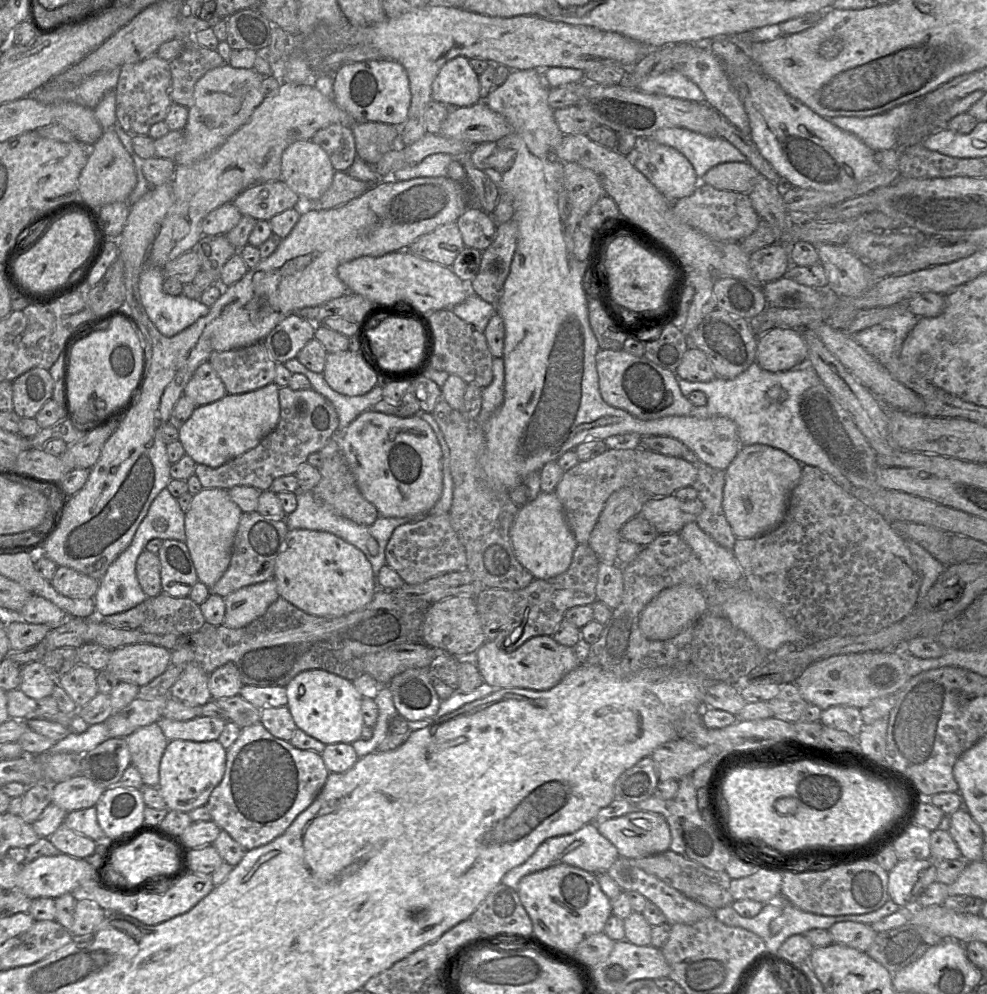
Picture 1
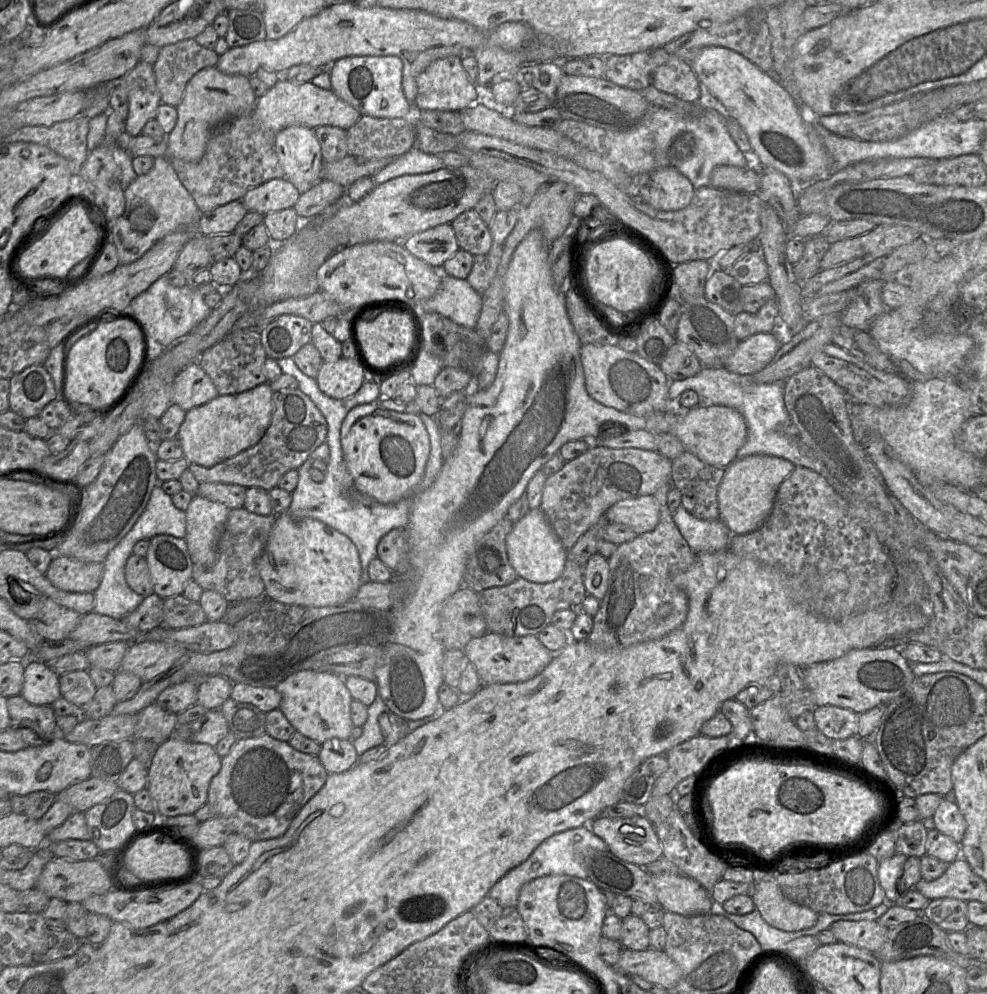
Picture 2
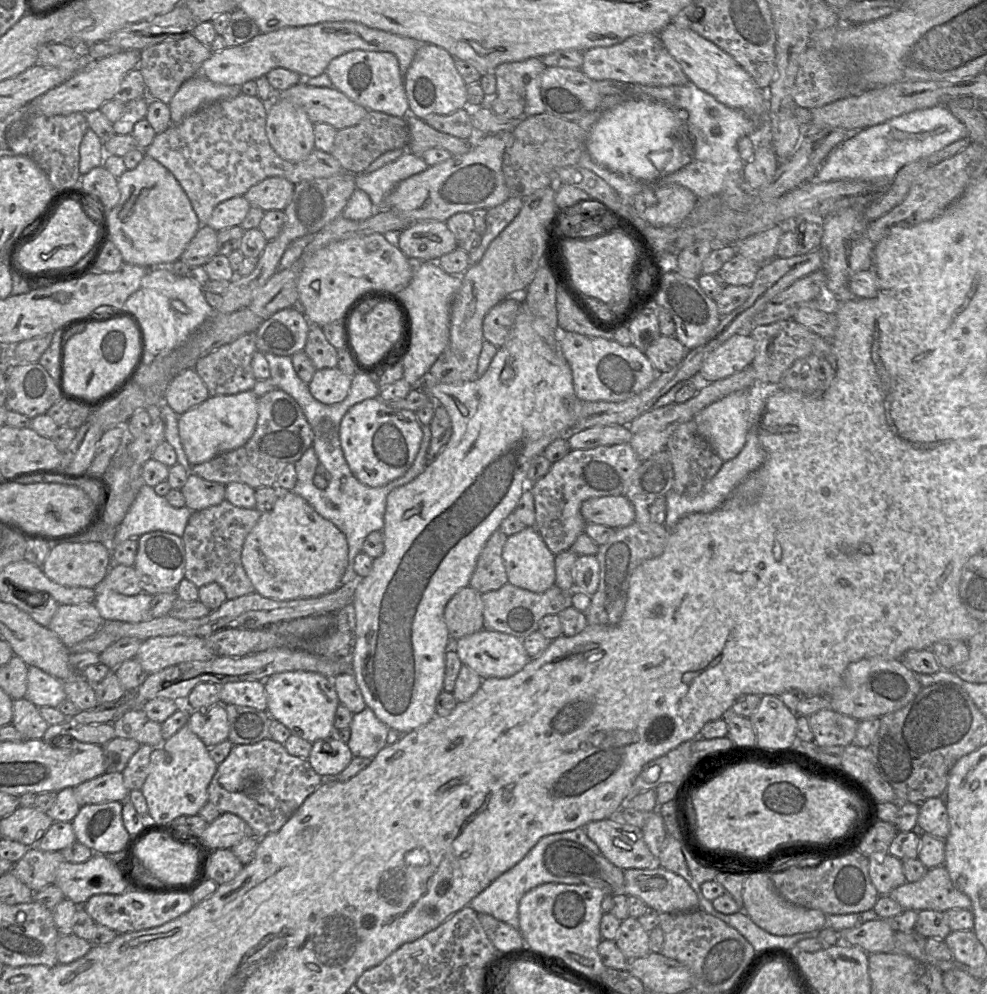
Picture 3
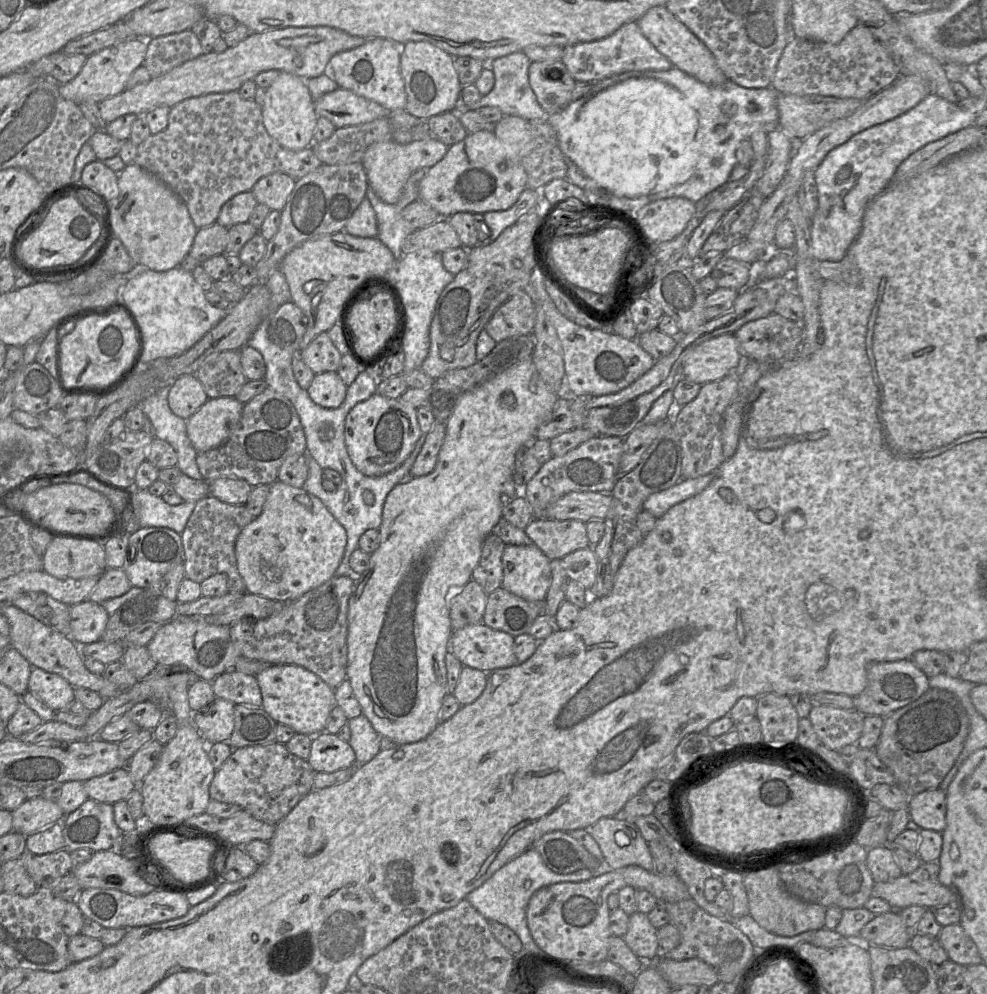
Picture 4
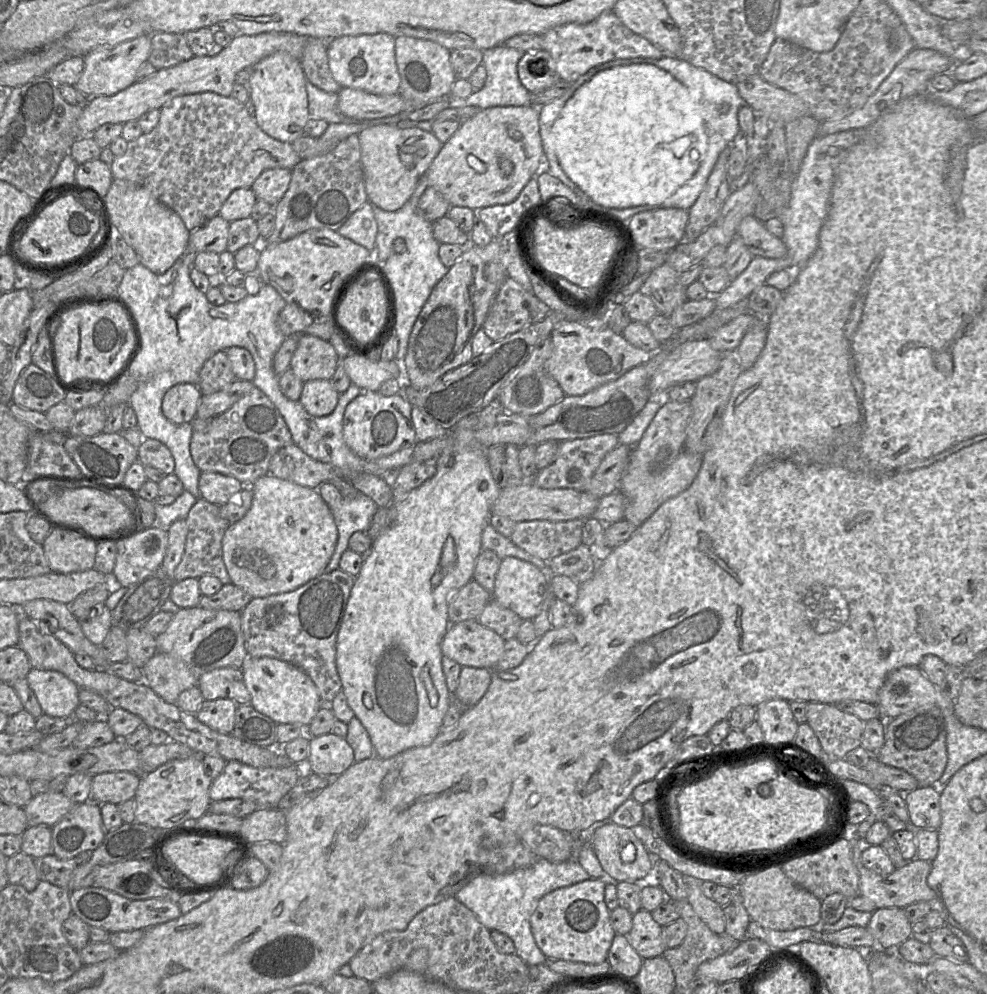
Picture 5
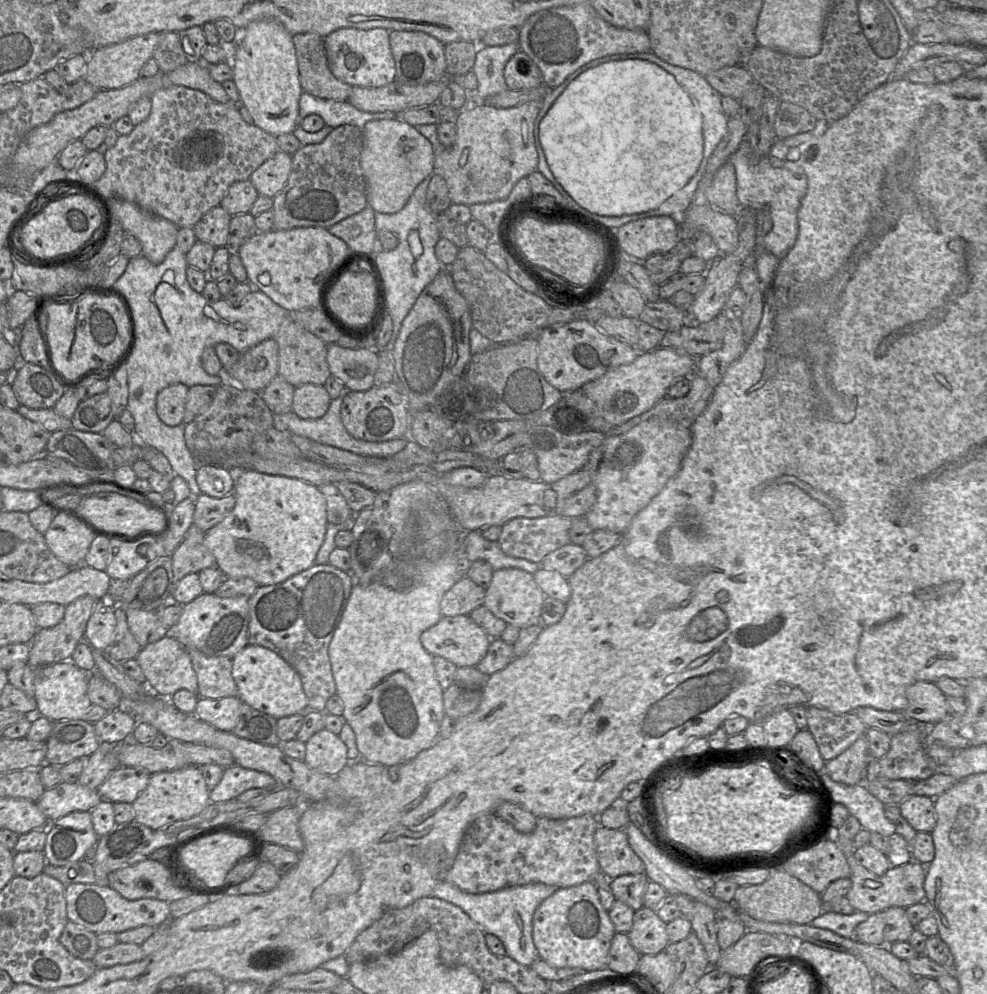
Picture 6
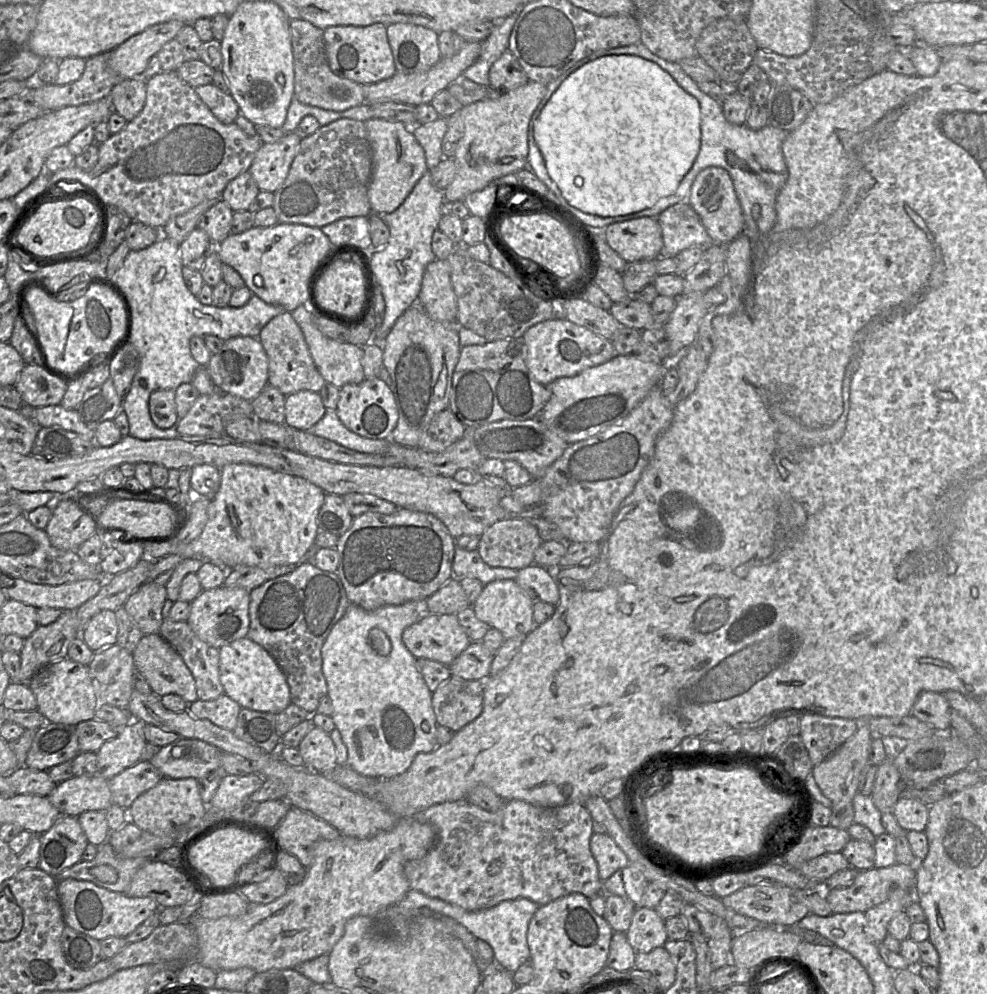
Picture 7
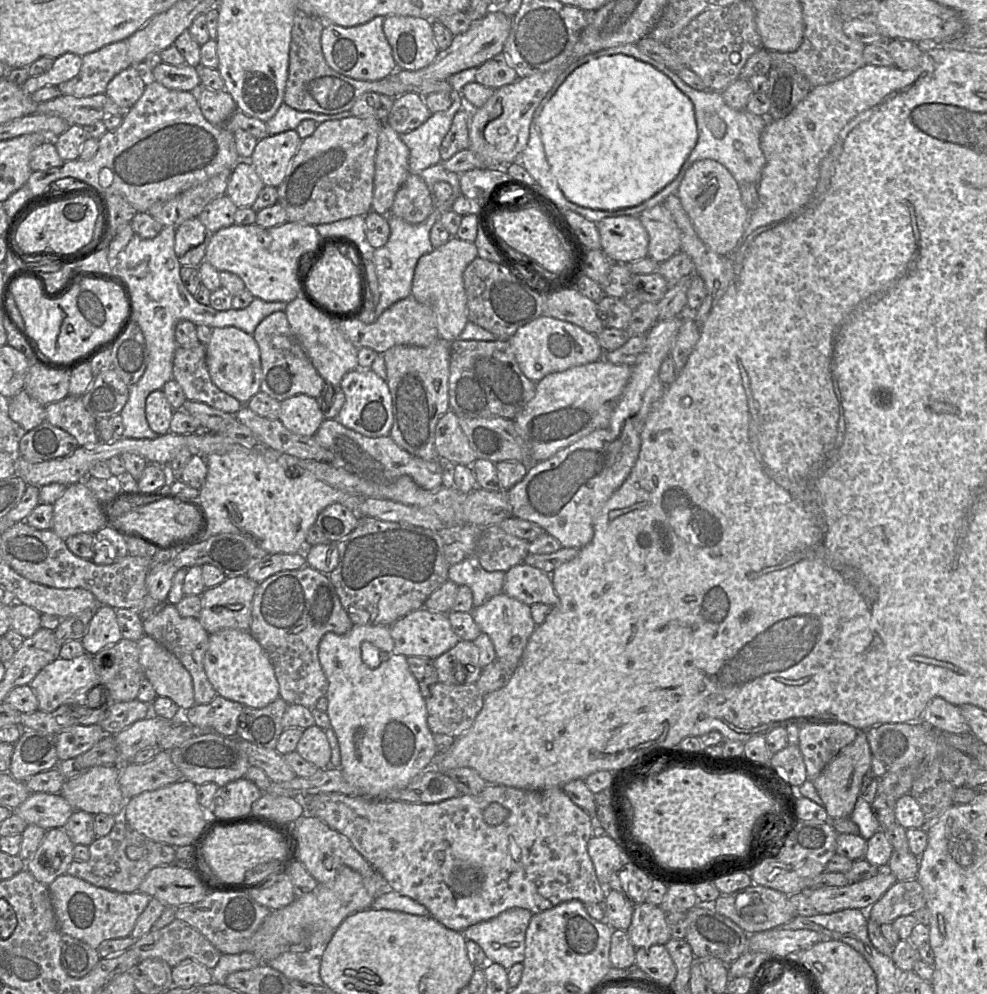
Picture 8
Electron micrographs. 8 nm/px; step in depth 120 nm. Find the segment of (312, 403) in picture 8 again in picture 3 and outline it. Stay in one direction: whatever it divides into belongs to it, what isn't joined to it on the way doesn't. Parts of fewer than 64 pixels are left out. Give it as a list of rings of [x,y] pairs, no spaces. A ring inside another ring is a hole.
[[[338,367],[316,370],[308,384],[311,395],[325,405],[343,401],[350,390],[352,377],[343,373]]]

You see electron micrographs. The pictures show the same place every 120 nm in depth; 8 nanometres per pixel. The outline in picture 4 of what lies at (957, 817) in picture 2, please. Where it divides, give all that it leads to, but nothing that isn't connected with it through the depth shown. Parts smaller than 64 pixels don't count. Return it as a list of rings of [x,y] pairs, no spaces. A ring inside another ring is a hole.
[[[931,789],[908,799],[911,820],[921,829],[942,833],[946,827],[946,793]]]

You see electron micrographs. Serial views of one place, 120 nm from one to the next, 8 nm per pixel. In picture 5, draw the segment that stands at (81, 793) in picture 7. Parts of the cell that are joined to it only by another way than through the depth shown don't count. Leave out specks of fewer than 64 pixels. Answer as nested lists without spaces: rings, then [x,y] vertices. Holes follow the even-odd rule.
[[[47,791],[33,796],[23,807],[29,826],[47,825],[53,827],[75,803],[64,792]]]

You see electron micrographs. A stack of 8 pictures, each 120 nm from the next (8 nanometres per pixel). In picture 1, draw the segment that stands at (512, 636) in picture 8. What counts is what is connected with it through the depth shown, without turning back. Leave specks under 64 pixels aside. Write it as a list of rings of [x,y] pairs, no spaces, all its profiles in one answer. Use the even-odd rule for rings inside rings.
[[[540,492],[534,500],[518,508],[510,528],[510,539],[517,560],[536,579],[548,579],[566,571],[578,545],[566,523],[562,504],[554,492]]]

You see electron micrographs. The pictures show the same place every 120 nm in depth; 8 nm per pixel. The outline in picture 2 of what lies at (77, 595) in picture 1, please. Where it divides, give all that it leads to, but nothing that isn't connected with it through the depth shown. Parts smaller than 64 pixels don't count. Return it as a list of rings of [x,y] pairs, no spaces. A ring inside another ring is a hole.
[[[54,555],[45,574],[50,582],[61,590],[94,593],[103,578],[104,563],[83,562]]]

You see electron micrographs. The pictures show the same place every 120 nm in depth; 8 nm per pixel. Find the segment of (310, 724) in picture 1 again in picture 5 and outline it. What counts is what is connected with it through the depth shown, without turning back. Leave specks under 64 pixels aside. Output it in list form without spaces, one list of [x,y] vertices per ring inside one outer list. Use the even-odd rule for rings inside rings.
[[[248,657],[241,669],[244,683],[251,695],[251,704],[258,712],[271,718],[276,724],[301,724],[305,726],[306,732],[307,726],[315,717],[320,707],[324,705],[320,699],[317,687],[308,674],[286,661],[271,657]]]

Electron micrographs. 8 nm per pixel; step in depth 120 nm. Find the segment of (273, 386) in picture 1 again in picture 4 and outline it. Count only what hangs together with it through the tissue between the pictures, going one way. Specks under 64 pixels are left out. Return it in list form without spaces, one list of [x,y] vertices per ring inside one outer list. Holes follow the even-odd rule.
[[[235,397],[208,399],[186,420],[187,435],[195,450],[205,452],[224,443],[239,422],[243,407]]]

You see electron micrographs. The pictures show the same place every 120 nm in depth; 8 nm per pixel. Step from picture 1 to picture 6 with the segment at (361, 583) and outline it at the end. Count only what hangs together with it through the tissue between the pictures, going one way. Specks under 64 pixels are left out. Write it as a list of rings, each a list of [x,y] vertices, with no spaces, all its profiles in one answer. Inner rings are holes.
[[[240,470],[234,471],[234,473],[235,485],[232,493],[236,498],[235,506],[224,520],[207,530],[204,537],[204,545],[216,558],[217,568],[219,568],[223,572],[225,577],[247,577],[253,579],[259,586],[268,586],[282,583],[291,576],[298,574],[313,566],[315,564],[315,558],[317,556],[317,553],[323,544],[328,524],[326,500],[322,493],[319,491],[318,487],[296,478],[282,475],[269,475],[260,473],[255,470]]]

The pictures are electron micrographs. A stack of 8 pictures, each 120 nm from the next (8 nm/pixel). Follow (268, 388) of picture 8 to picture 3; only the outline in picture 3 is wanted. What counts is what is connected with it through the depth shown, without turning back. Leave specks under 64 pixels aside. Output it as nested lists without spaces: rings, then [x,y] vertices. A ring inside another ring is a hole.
[[[311,325],[304,352],[316,370],[335,368],[338,364],[338,350],[326,339],[320,326]]]

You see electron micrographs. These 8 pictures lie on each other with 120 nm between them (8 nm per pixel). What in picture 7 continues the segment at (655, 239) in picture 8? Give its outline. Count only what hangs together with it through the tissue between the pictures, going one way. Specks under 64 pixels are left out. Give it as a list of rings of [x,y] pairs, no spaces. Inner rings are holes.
[[[687,202],[668,207],[658,215],[657,221],[663,239],[662,257],[676,256],[689,247],[713,244],[699,216]]]

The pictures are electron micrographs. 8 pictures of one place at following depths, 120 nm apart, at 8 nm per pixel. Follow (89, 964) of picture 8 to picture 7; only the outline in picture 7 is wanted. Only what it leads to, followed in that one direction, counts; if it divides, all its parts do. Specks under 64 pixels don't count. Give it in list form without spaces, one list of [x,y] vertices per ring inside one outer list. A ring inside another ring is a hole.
[[[67,925],[61,936],[61,945],[68,963],[76,969],[89,969],[103,959],[99,940]]]

